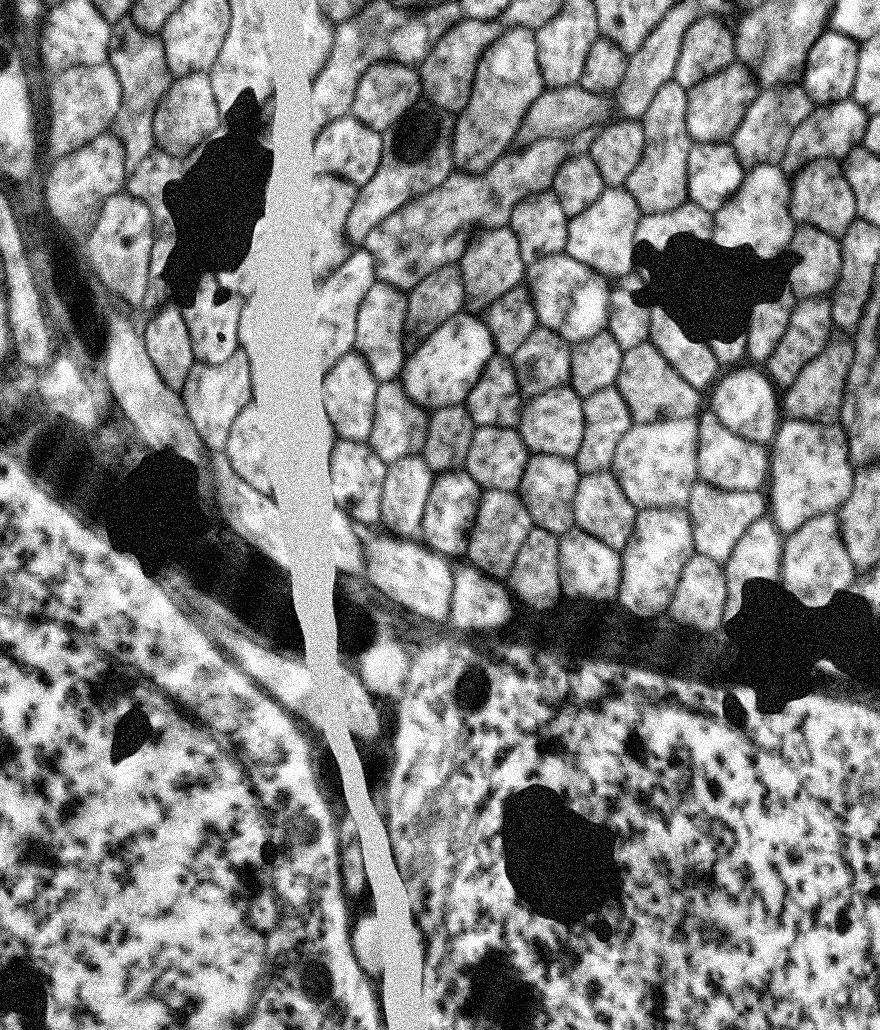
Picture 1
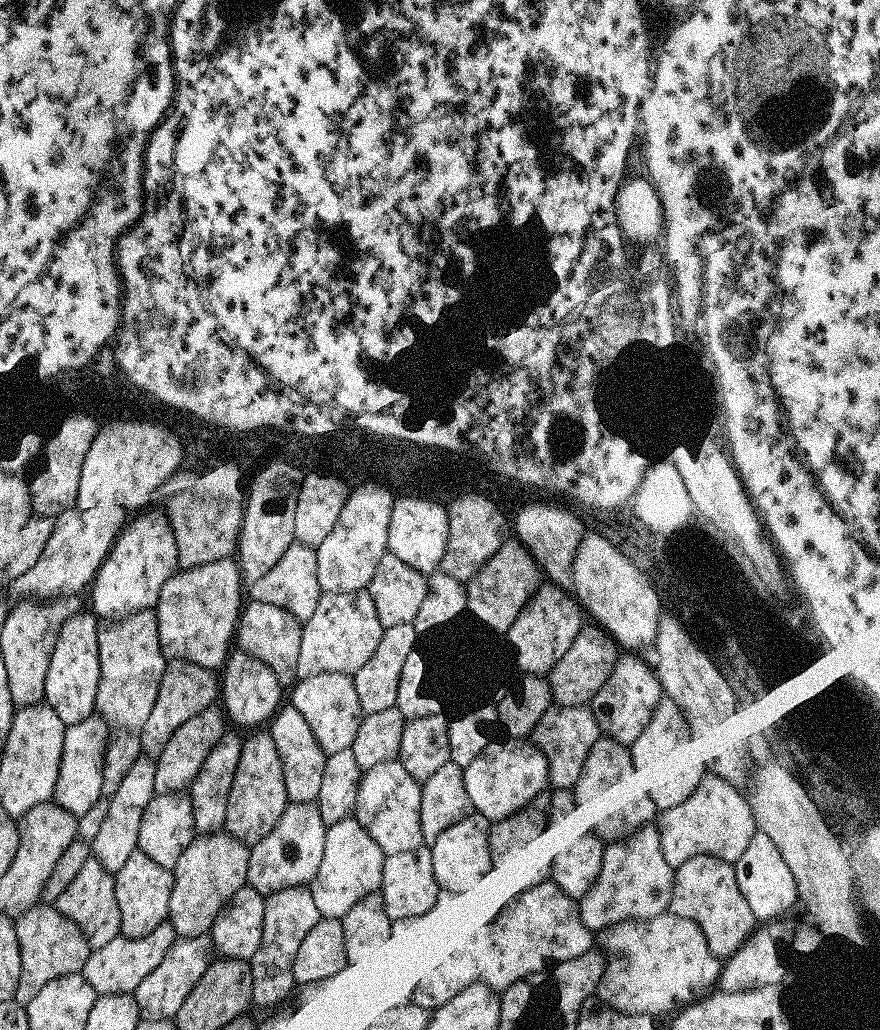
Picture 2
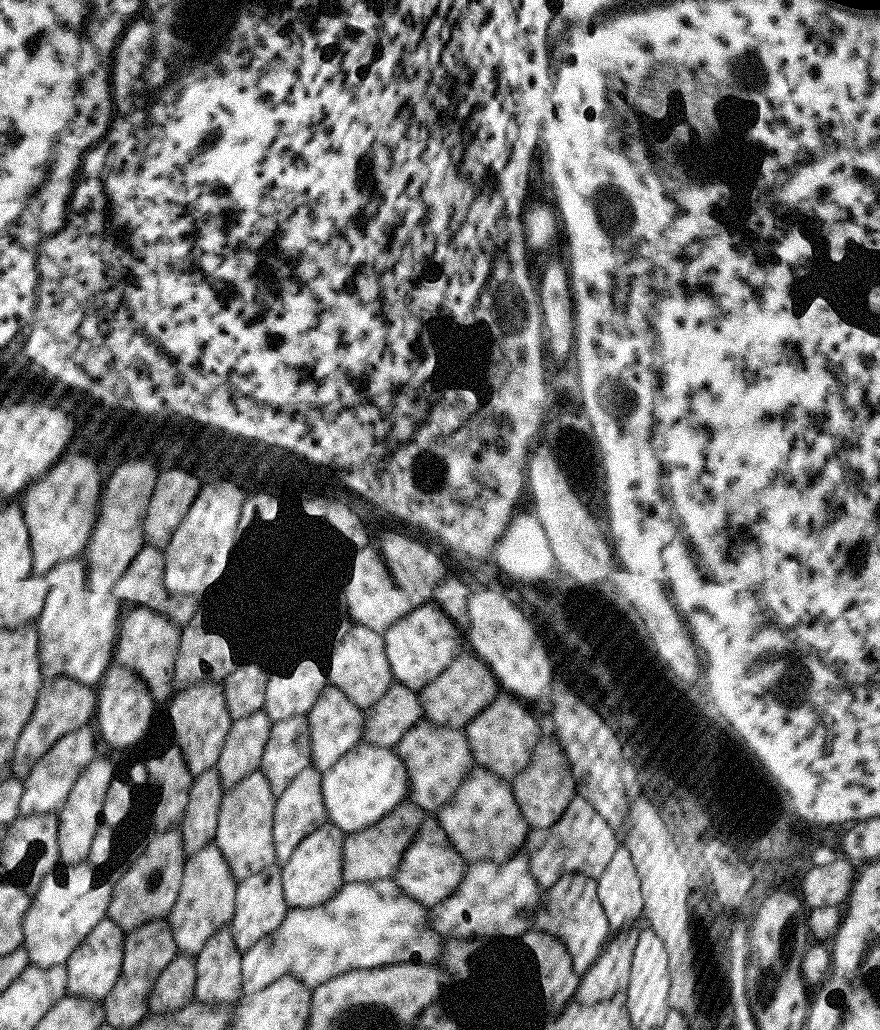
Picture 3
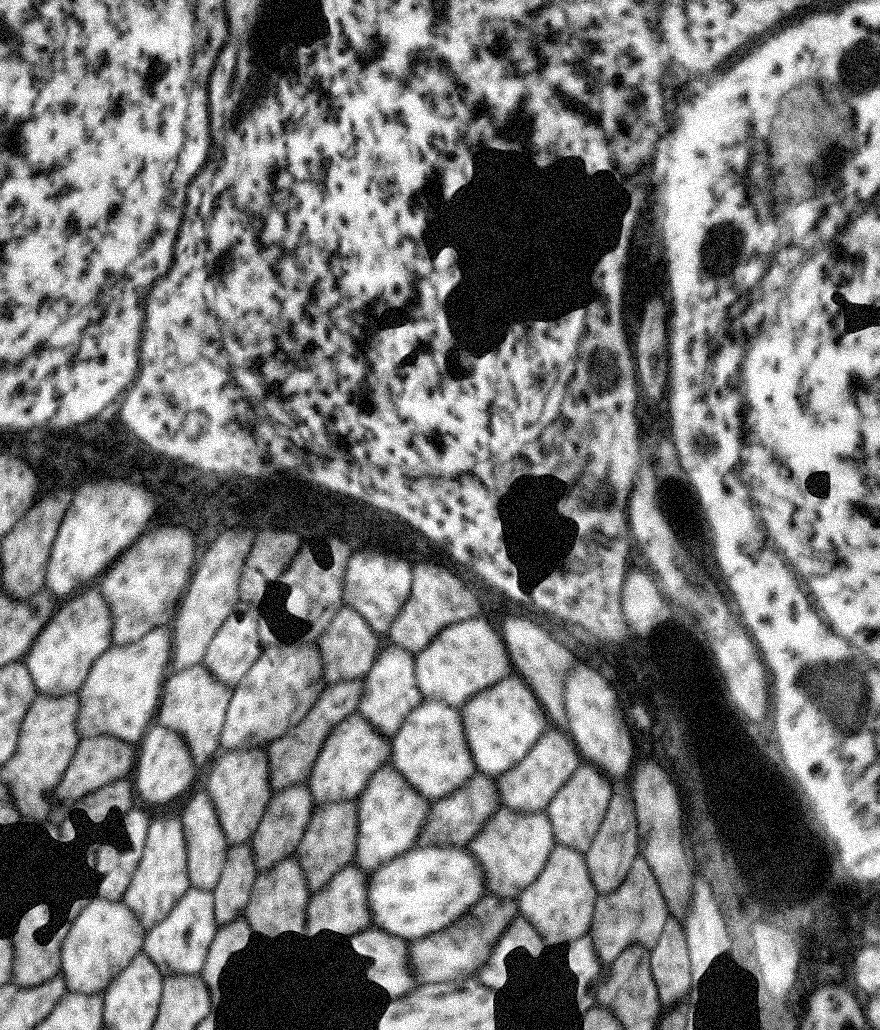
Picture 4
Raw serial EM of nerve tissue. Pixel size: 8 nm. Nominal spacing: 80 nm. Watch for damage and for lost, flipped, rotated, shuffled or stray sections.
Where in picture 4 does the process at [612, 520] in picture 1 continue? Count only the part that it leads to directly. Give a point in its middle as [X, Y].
[349, 642]

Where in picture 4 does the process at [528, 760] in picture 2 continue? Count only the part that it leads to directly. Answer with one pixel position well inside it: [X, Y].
[424, 893]

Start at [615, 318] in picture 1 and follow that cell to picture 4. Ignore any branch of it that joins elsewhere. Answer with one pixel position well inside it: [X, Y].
[231, 900]

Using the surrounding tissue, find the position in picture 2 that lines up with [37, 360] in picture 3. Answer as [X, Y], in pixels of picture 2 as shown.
[132, 379]

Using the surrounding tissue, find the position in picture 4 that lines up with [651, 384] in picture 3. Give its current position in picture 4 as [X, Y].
[732, 427]

